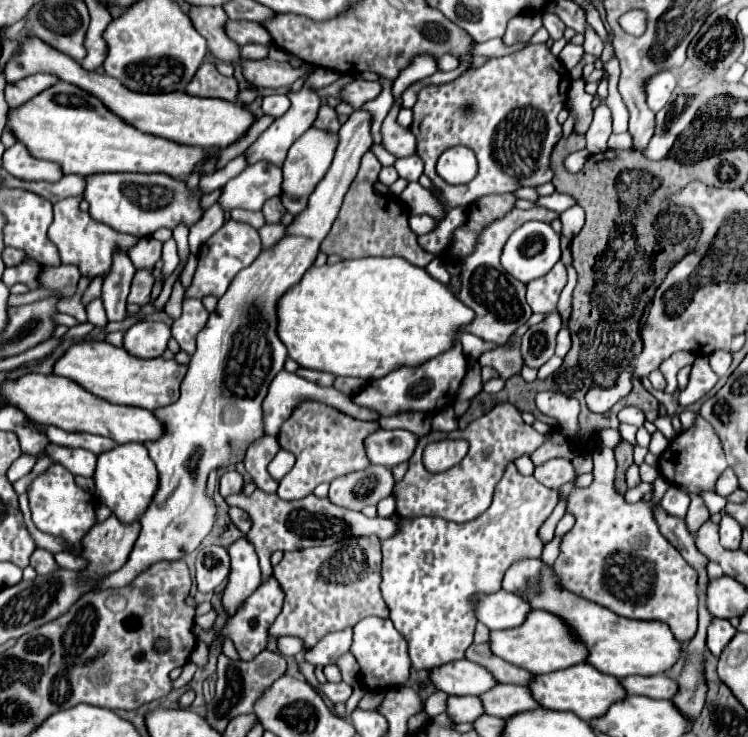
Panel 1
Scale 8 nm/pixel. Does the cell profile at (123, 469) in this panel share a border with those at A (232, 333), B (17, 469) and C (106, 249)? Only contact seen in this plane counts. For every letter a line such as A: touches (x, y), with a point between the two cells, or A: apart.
A: touches (157, 479)
B: apart
C: apart

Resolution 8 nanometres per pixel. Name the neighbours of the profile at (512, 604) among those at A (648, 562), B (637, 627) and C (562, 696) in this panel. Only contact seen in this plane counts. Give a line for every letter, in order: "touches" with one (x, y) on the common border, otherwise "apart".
A: apart
B: touches (519, 595)
C: apart

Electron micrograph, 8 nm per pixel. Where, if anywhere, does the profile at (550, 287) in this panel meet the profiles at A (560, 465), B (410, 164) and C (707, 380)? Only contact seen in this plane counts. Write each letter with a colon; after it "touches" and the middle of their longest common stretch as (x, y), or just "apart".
A: apart
B: apart
C: apart

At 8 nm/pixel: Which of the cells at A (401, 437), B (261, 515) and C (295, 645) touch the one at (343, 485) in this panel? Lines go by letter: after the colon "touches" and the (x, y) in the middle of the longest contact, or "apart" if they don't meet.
A: touches (381, 465)
B: touches (342, 506)
C: apart

